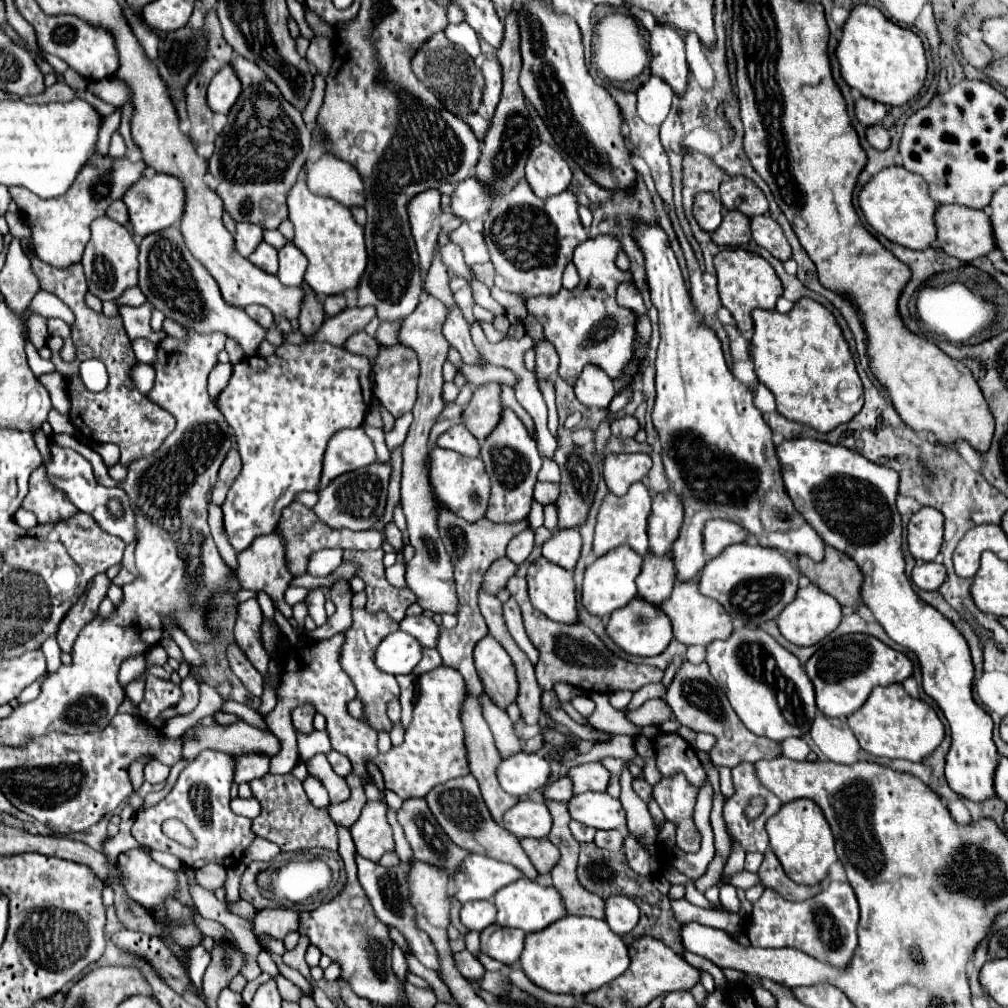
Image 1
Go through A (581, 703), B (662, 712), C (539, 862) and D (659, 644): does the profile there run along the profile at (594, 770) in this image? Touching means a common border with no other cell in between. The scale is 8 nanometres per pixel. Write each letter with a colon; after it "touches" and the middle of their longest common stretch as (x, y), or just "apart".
A: apart
B: apart
C: apart
D: apart

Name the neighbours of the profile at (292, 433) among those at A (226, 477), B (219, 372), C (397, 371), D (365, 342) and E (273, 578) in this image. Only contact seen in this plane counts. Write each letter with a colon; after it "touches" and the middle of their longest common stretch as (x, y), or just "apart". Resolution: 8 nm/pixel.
A: touches (238, 475)
B: touches (227, 383)
C: touches (372, 381)
D: touches (357, 354)
E: touches (253, 541)

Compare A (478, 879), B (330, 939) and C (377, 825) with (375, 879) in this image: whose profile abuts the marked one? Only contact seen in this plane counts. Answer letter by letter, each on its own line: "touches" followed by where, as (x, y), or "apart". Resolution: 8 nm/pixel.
A: apart
B: touches (365, 893)
C: touches (366, 857)

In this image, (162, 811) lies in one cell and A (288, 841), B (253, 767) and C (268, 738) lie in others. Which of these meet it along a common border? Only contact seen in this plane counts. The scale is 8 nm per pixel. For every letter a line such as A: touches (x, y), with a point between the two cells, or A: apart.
A: touches (251, 829)
B: touches (235, 769)
C: touches (212, 750)

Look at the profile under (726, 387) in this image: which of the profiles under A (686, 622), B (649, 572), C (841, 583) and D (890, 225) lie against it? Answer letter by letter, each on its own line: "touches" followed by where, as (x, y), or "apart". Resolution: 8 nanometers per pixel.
A: touches (687, 580)
B: touches (674, 564)
C: touches (811, 558)
D: apart

